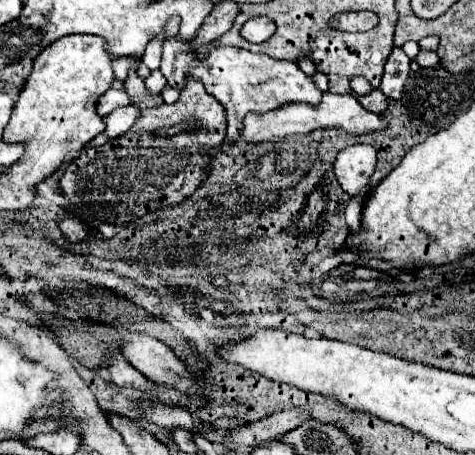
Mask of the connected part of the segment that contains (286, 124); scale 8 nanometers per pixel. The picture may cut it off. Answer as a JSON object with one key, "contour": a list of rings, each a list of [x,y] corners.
{"contour":[[[323,93],[323,101],[319,107],[307,105],[307,103],[291,103],[285,105],[281,109],[269,111],[265,115],[247,115],[245,117],[245,127],[241,137],[247,143],[253,141],[277,141],[283,139],[285,135],[295,135],[295,133],[311,133],[315,129],[343,129],[349,135],[369,135],[375,131],[383,131],[387,127],[387,123],[383,123],[383,119],[367,109],[363,109],[363,105],[357,103],[355,95],[335,95],[335,93]]]}

